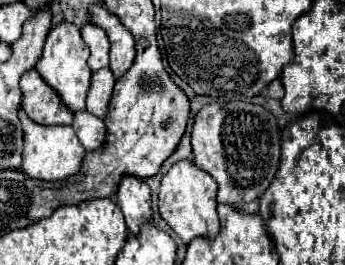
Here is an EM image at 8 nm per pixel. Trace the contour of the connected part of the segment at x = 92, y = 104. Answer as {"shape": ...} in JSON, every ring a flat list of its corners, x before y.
{"shape":[[100,68,100,72,92,74,92,84,88,90,88,98,86,98,86,110,98,118,106,118,108,112,108,104,112,98,112,90,114,90,114,74,110,68]]}

